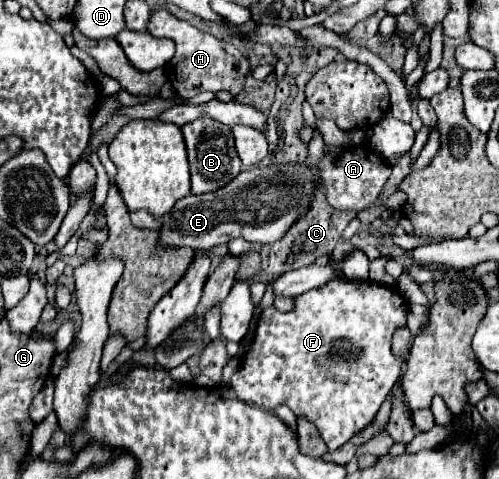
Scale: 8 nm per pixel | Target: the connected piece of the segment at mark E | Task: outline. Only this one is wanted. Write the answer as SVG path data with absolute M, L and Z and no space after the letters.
M313 129L309 143L307 165L271 165L241 171L229 185L205 195L187 195L161 217L159 245L165 249L191 247L195 251L209 251L215 245L229 243L231 239L245 239L257 243L273 243L285 235L299 215L309 209L313 197L313 181L317 177L317 163L325 153L323 137Z

